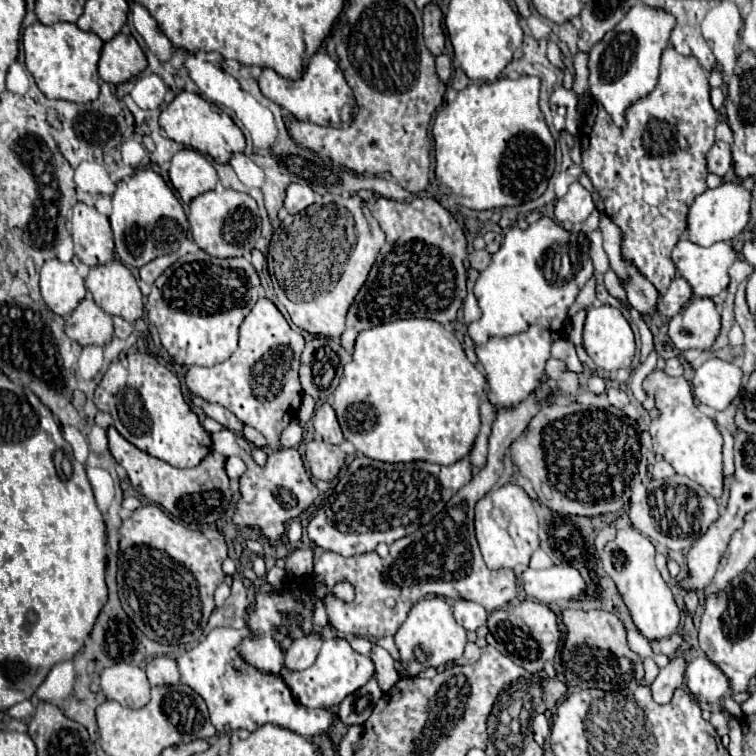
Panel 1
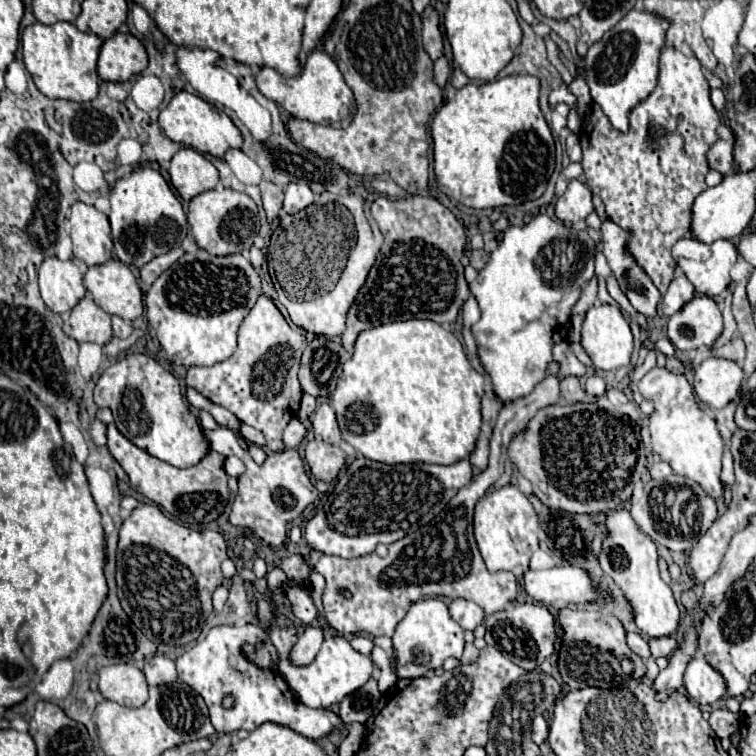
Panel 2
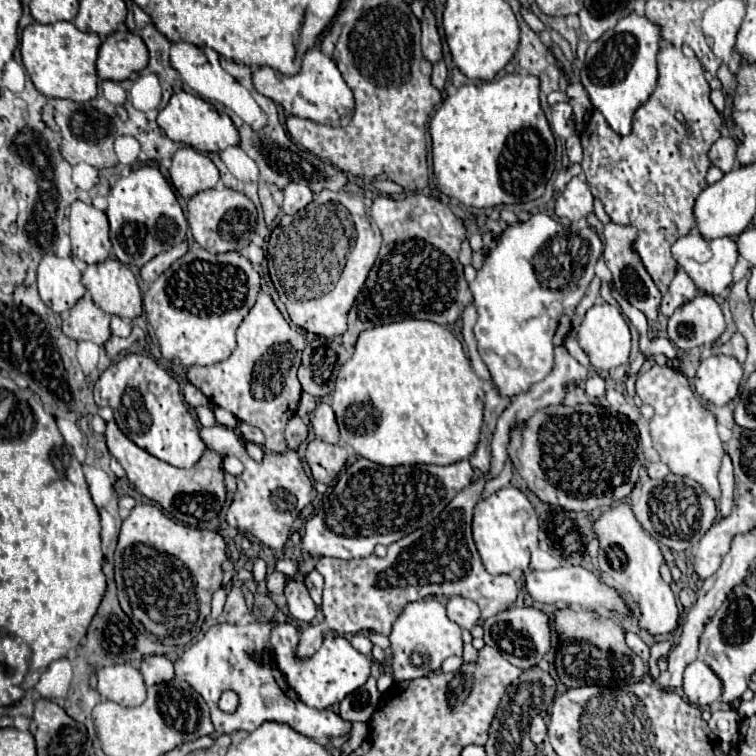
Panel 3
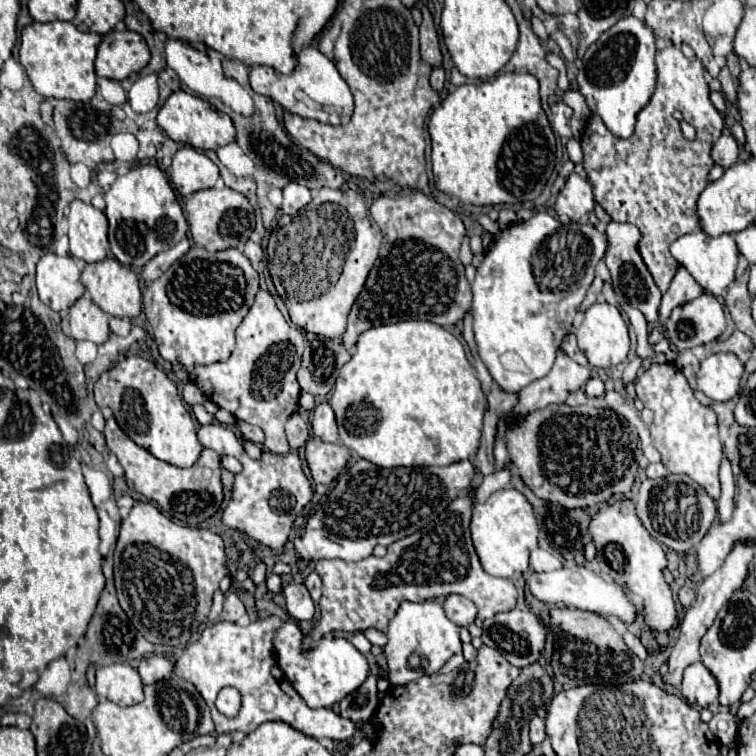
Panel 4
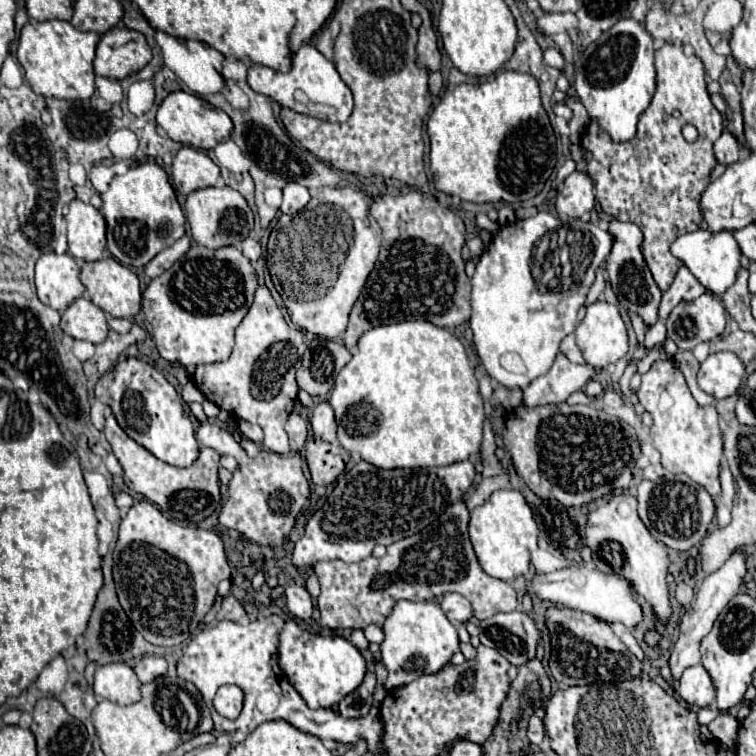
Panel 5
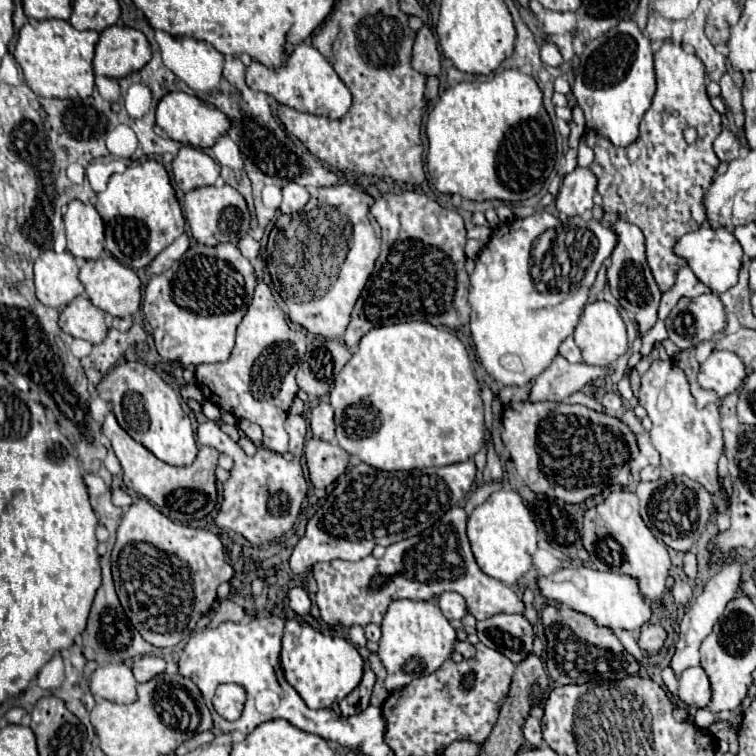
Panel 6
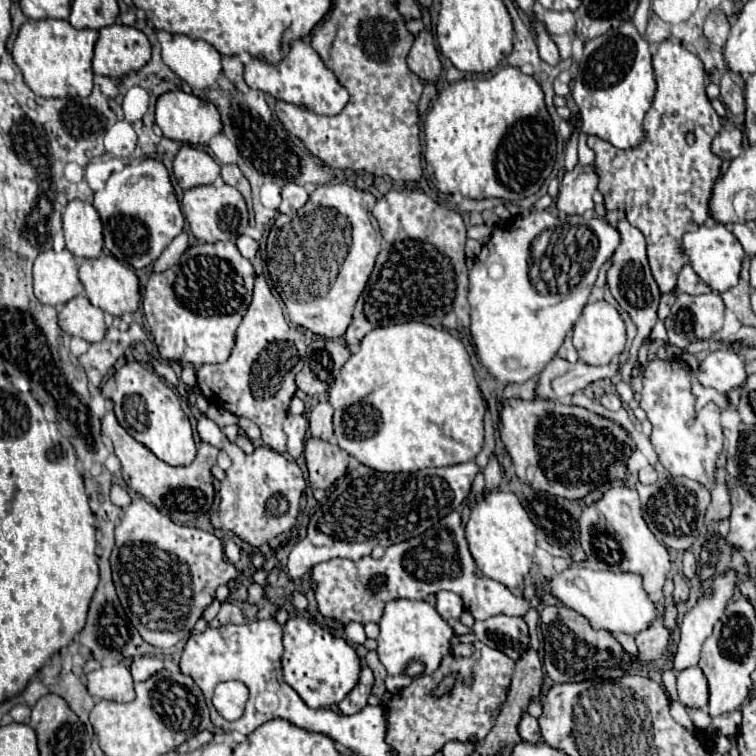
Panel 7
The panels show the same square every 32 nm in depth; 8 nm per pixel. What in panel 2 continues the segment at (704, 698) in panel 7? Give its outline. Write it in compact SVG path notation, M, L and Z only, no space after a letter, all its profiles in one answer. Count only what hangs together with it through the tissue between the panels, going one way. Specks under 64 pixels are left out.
M700 656L688 664L684 688L694 704L714 704L724 696L724 680L720 680L720 674Z

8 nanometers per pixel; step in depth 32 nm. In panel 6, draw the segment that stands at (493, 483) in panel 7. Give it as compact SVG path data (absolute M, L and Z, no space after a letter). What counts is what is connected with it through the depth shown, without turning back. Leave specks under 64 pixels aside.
M486 436L486 448L488 448L488 462L484 468L484 480L494 482L504 476L504 470L502 470L502 462L498 460L498 454L494 452L494 444L492 444L490 436Z

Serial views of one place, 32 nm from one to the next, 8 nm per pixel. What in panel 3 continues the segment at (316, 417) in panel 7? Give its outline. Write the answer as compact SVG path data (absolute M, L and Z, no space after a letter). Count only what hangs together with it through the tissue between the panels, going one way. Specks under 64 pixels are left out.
M320 402L316 406L316 410L312 412L312 430L316 436L320 436L324 442L330 442L330 444L336 444L340 440L340 434L338 434L338 424L336 424L336 418L334 418L334 410L330 408L330 404L326 402Z

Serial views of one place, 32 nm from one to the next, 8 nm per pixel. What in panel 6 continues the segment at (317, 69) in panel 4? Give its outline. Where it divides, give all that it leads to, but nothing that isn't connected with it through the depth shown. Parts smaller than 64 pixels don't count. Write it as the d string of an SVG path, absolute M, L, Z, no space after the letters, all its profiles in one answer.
M300 42L292 50L292 54L288 54L286 62L280 68L268 68L254 60L246 68L246 84L252 90L260 90L274 96L280 104L286 104L310 114L328 116L328 118L342 118L352 104L352 96L348 88L336 76L330 62L324 60L324 56L312 44L306 44L306 42Z

